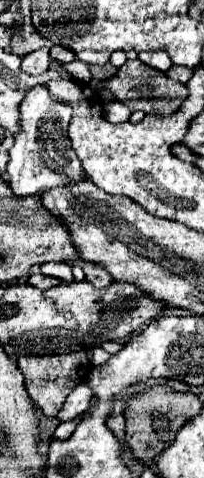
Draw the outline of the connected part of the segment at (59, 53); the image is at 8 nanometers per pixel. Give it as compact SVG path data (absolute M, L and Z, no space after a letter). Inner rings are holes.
M53 45L53 47L49 49L49 55L51 55L51 57L55 57L57 61L61 61L61 63L75 61L75 55L73 55L73 51L69 51L67 47L61 47L61 45Z

